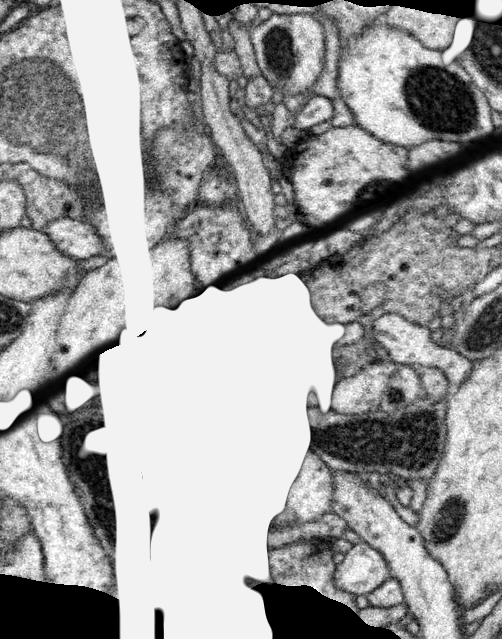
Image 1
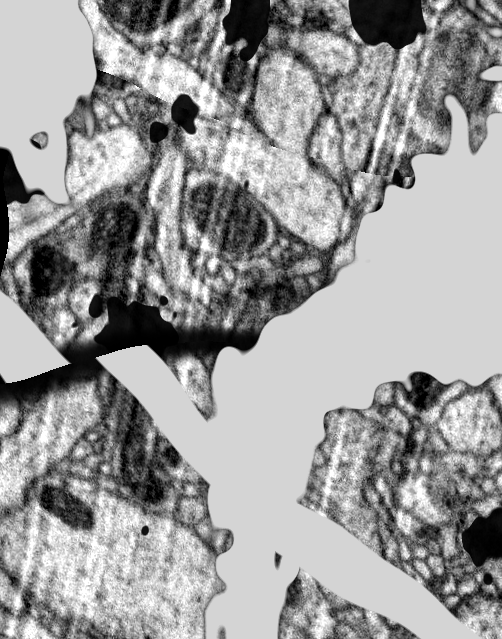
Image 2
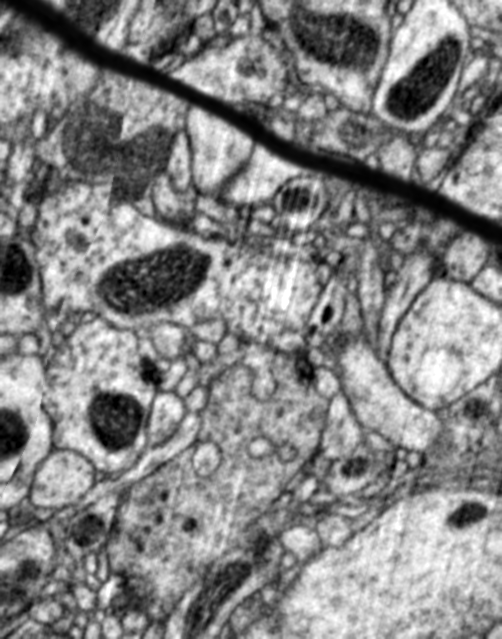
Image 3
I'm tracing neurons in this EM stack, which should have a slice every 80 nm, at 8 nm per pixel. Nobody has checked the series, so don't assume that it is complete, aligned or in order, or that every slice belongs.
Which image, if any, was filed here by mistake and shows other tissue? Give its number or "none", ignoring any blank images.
none

